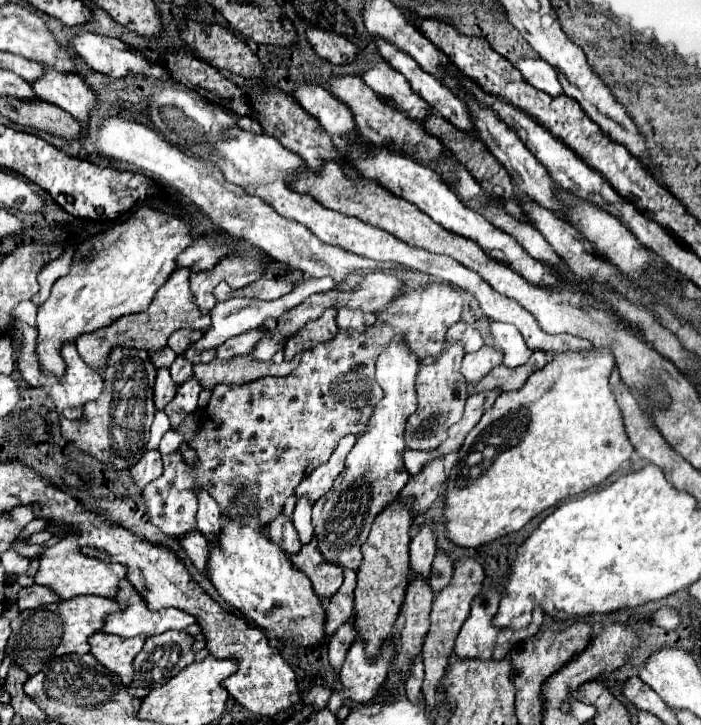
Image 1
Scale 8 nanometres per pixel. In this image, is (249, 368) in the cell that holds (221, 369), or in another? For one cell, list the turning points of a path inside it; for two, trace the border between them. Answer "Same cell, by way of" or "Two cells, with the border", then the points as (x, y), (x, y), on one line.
Same cell, by way of (235, 372)

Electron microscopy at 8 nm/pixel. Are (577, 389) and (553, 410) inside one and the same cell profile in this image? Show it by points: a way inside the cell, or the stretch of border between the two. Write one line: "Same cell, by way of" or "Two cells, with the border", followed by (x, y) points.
Same cell, by way of (566, 397)

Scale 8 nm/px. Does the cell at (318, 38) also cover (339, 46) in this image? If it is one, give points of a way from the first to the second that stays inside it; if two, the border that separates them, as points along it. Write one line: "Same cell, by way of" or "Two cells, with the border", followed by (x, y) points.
Same cell, by way of (330, 38)

